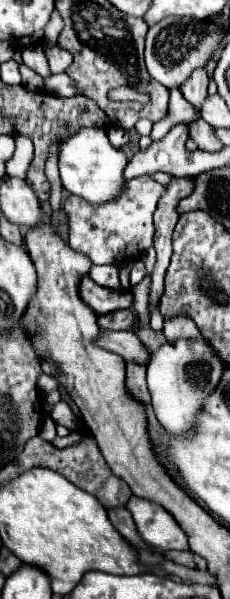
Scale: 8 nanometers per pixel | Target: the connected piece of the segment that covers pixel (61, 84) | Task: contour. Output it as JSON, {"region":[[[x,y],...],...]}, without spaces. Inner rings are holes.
{"region":[[[57,73],[57,75],[49,75],[43,79],[45,81],[45,91],[61,95],[61,97],[71,97],[77,95],[77,89],[73,85],[73,81],[65,75],[65,73]]]}

